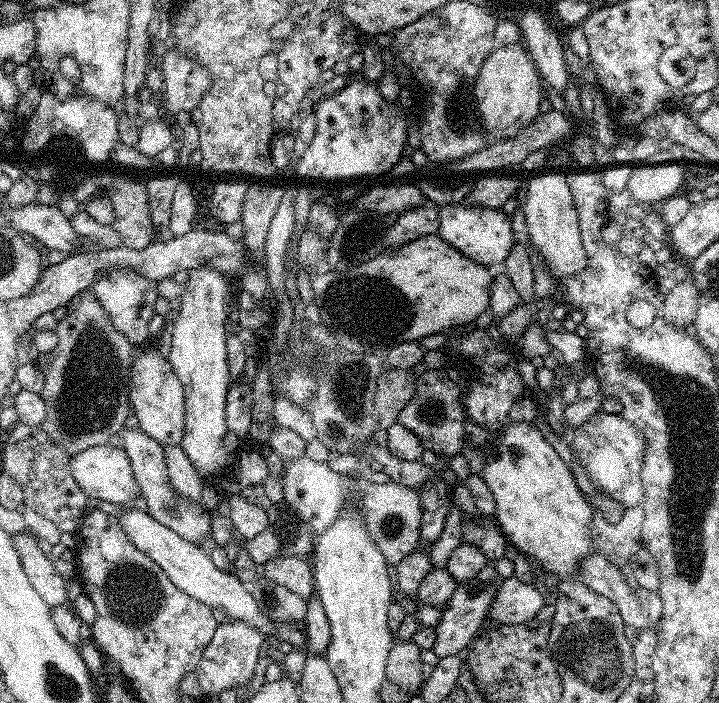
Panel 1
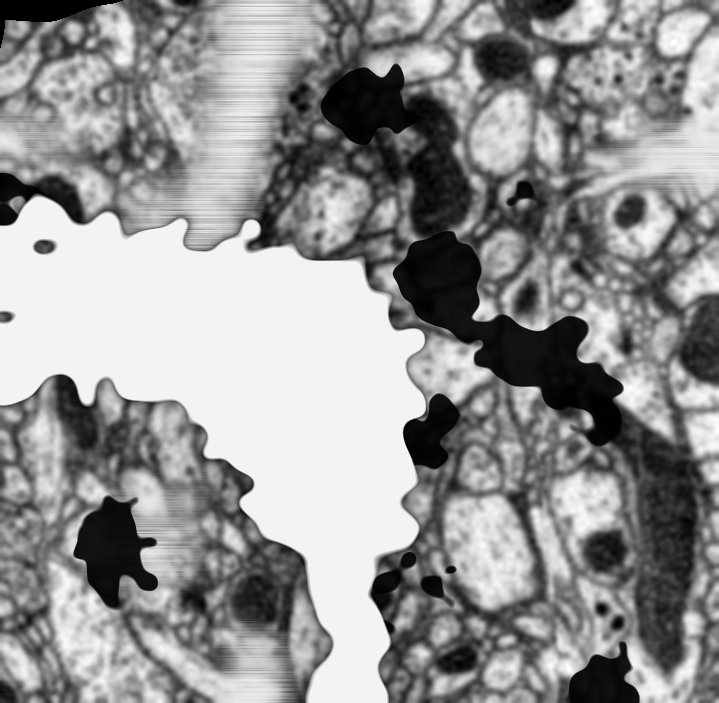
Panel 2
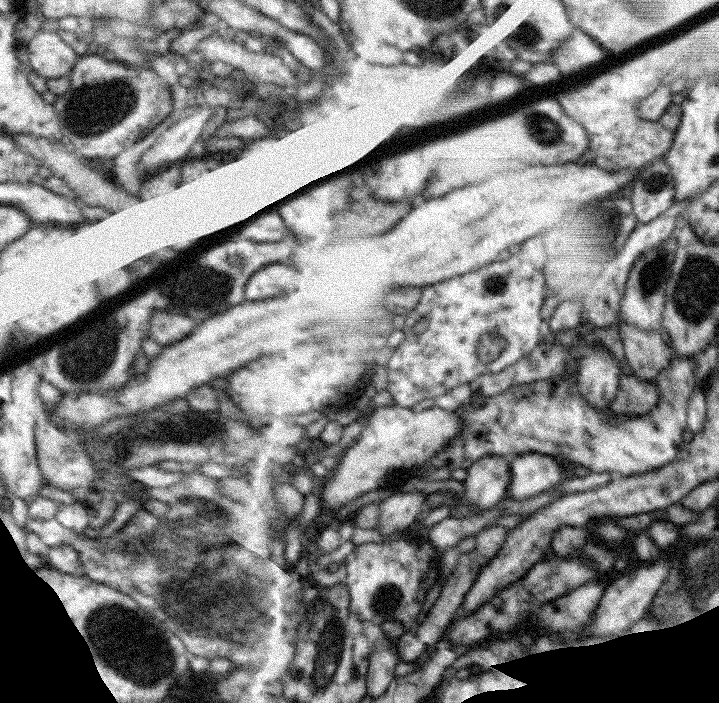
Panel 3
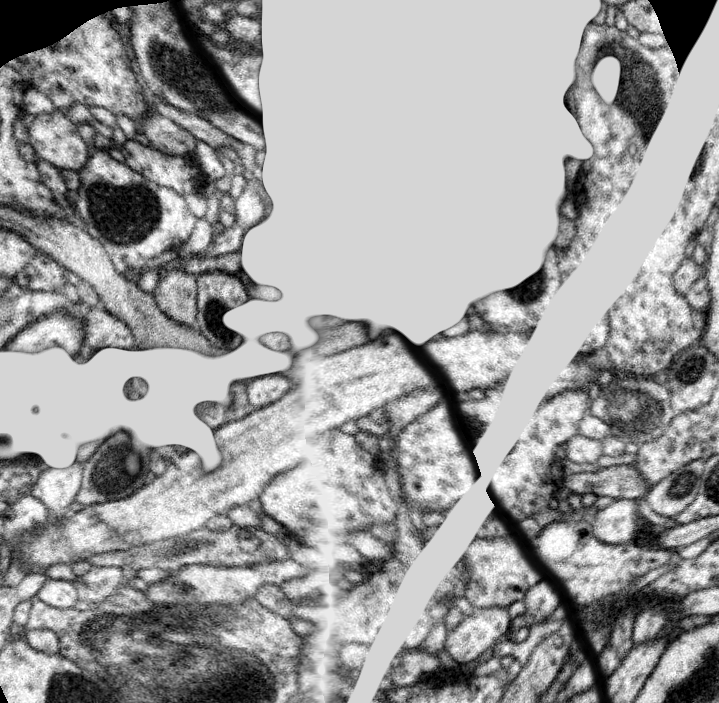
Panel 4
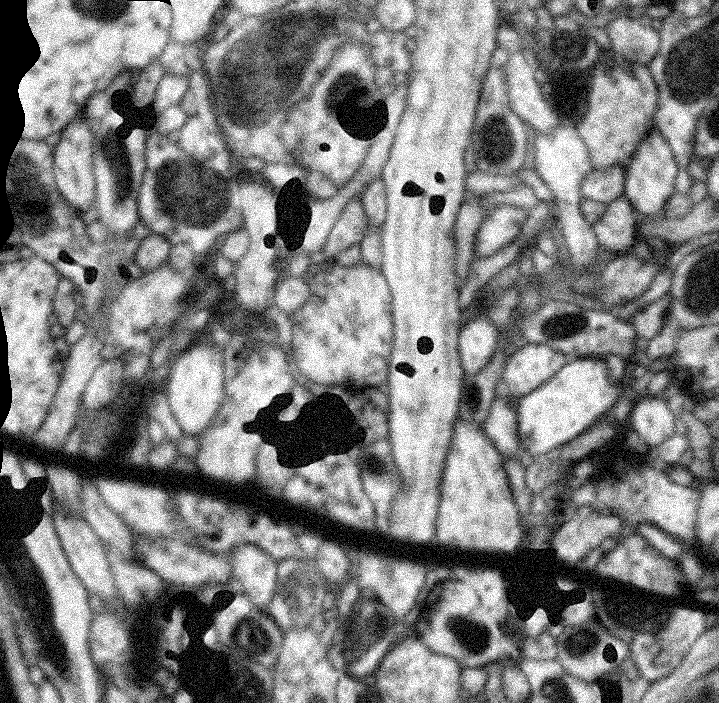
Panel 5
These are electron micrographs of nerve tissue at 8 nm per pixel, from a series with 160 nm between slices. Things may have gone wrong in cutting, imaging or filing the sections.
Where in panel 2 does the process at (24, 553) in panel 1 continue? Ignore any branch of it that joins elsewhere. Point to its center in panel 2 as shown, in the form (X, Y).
(23, 667)

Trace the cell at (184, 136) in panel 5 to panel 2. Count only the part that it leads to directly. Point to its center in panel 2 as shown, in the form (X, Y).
(118, 37)

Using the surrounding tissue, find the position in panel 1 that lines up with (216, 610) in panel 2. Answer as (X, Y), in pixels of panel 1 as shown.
(244, 540)

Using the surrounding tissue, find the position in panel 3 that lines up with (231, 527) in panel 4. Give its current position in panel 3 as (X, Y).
(207, 417)

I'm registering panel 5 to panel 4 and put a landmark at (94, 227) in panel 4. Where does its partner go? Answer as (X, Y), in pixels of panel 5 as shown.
(710, 247)

